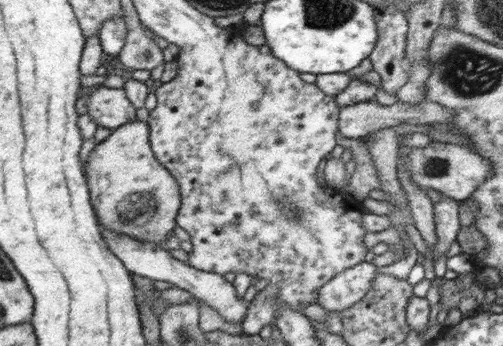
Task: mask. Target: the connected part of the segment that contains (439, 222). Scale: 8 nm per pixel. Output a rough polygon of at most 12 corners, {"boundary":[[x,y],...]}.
{"boundary":[[441,193],[432,205],[435,261],[456,239],[457,205]]}

